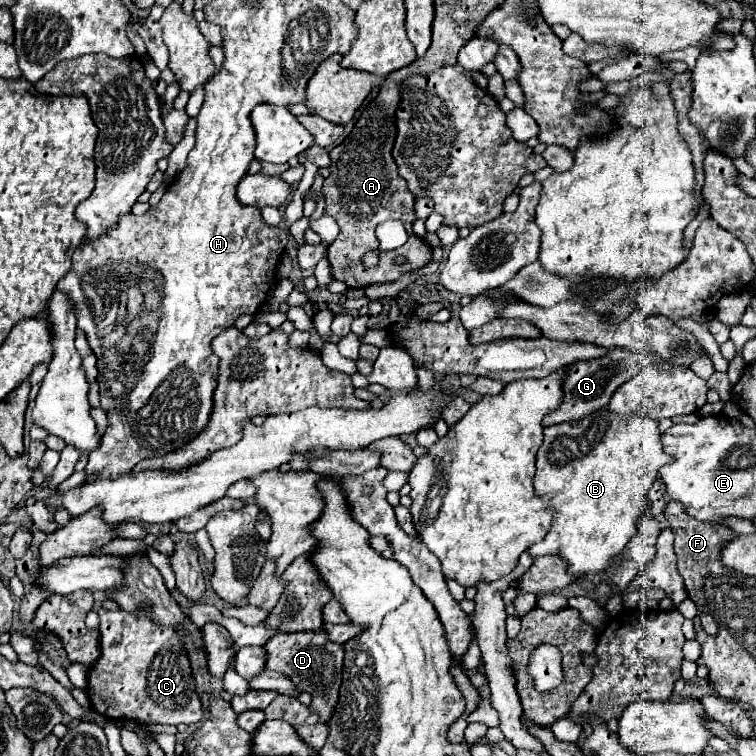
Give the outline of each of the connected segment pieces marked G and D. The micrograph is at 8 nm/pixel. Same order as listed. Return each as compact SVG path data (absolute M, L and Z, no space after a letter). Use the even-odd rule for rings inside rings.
M614 348L610 350L604 358L598 360L588 360L588 362L578 362L572 364L566 370L566 376L562 380L562 390L564 390L564 398L560 408L556 408L554 412L550 412L548 416L544 416L542 426L552 426L552 424L562 424L562 422L570 422L570 420L580 420L582 416L588 416L590 412L606 406L614 394L614 390L628 382L632 376L636 376L644 366L648 364L660 364L662 358L654 356L654 354L638 354L638 352L630 352L630 350L620 350Z
M318 630L318 632L278 634L264 648L268 652L266 668L282 672L292 682L296 682L296 686L300 690L310 692L314 696L310 708L314 712L318 712L318 716L324 722L328 722L338 704L338 690L340 690L340 682L342 682L342 658L344 658L342 644L332 642L324 632Z

